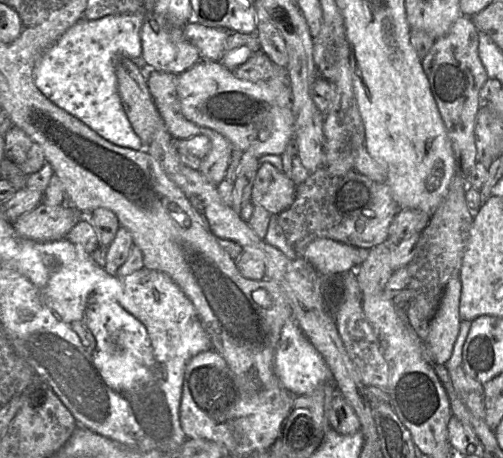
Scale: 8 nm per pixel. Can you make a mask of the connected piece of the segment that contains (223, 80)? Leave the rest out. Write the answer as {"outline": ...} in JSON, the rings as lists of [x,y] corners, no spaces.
{"outline":[[[200,59],[194,66],[177,76],[176,90],[182,114],[189,121],[215,130],[226,137],[233,147],[247,151],[257,158],[264,155],[282,155],[294,137],[295,114],[291,106],[278,104],[278,94],[284,89],[285,78],[275,75],[270,79],[251,82],[235,76],[234,71],[221,63]]]}

